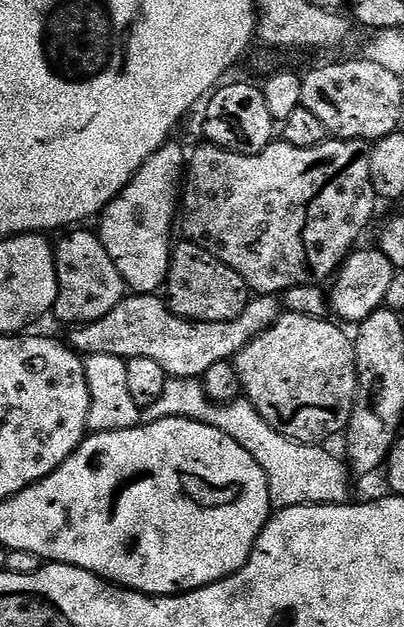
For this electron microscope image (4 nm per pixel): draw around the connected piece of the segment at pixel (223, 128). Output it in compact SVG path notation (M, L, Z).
M244 81L238 82L237 85L228 84L221 84L203 106L203 140L209 145L217 145L235 153L261 153L267 145L273 144L274 134L278 129L278 123L266 108L263 88L259 84L247 85Z

